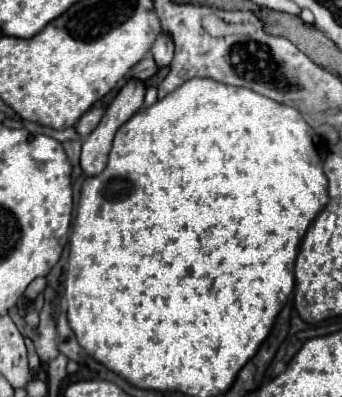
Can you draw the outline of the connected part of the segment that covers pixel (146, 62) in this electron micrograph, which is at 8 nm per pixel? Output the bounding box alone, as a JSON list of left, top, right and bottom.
[129,53,157,81]

